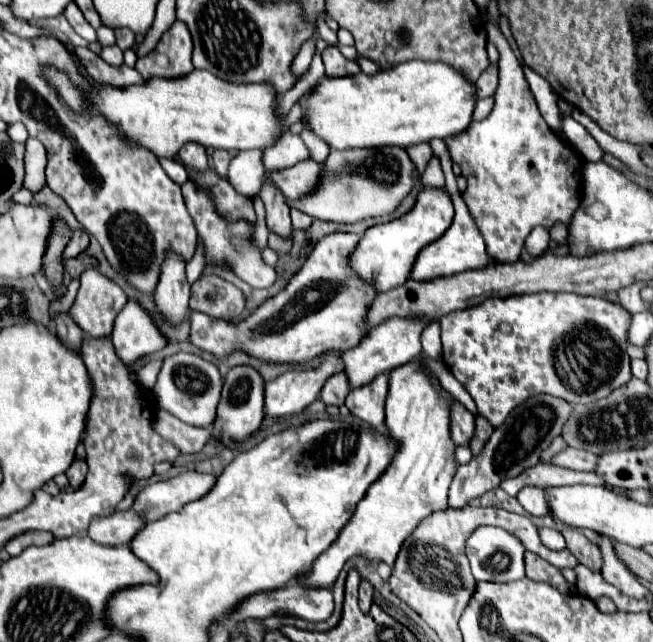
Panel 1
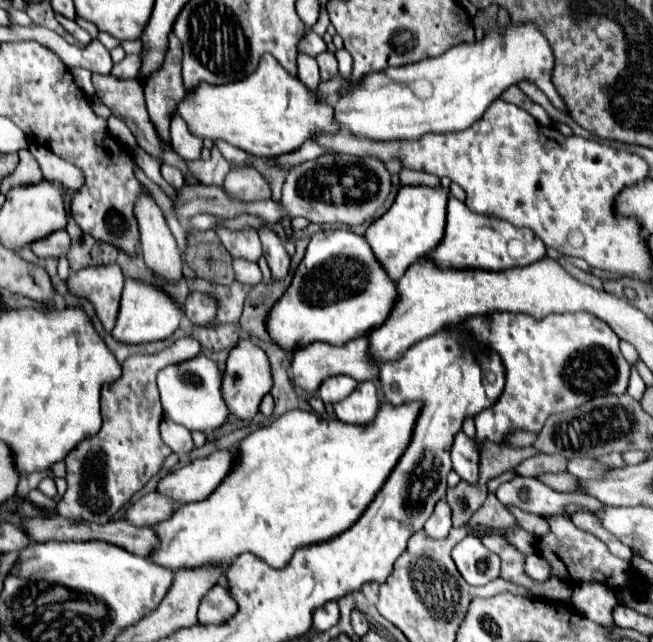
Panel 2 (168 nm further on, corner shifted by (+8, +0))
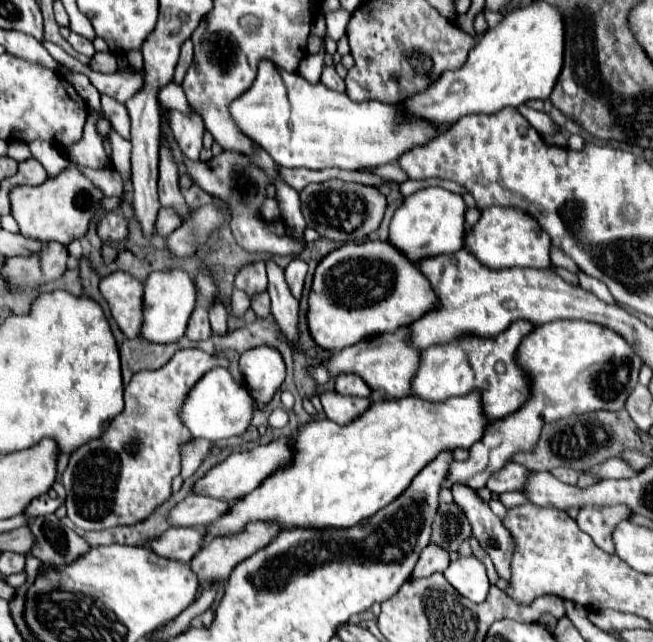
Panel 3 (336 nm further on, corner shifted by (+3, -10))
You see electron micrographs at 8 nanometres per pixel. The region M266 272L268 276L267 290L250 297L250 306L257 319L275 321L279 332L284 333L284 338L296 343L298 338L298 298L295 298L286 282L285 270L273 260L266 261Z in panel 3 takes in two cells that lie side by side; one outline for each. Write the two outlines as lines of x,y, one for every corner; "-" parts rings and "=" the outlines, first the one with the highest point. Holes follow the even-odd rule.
273,260
266,261
267,292
271,305
271,320
275,321
284,338
296,343
298,338
298,298
295,298
286,282
285,270
=
265,290
262,293
255,294
254,296
250,297
250,306
257,319
260,320
268,320
271,318
271,297
269,297
268,292

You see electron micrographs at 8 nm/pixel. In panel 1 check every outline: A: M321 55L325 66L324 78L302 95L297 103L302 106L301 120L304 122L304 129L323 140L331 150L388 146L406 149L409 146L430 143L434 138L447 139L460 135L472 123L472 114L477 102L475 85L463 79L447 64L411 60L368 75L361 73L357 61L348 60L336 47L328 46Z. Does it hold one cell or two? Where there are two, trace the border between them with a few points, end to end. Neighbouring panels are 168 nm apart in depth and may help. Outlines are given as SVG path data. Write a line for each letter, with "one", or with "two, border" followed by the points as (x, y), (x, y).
A: two, border (361, 73), (339, 76), (324, 75)

